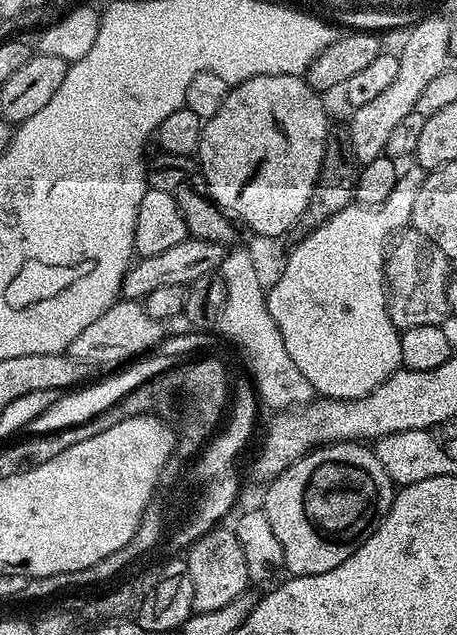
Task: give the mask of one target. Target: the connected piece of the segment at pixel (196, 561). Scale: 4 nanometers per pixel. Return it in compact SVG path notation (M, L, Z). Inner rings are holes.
M217 527L192 542L184 553L186 570L192 579L192 607L195 613L217 611L232 603L240 594L251 588L248 566L244 564L244 550L236 539L233 528Z

